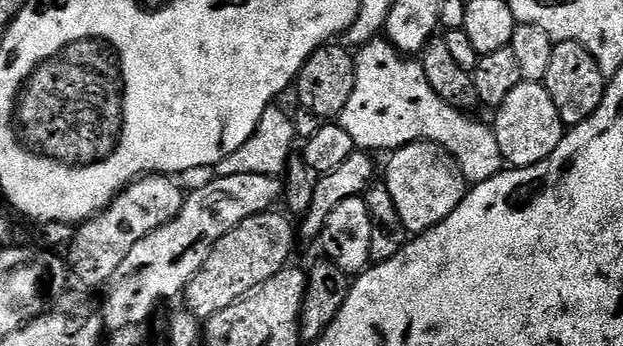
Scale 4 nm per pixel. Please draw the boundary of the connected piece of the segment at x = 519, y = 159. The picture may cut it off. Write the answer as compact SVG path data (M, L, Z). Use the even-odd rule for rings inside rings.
M522 81L495 110L492 128L503 162L511 168L534 166L550 157L566 134L566 126L543 82Z

